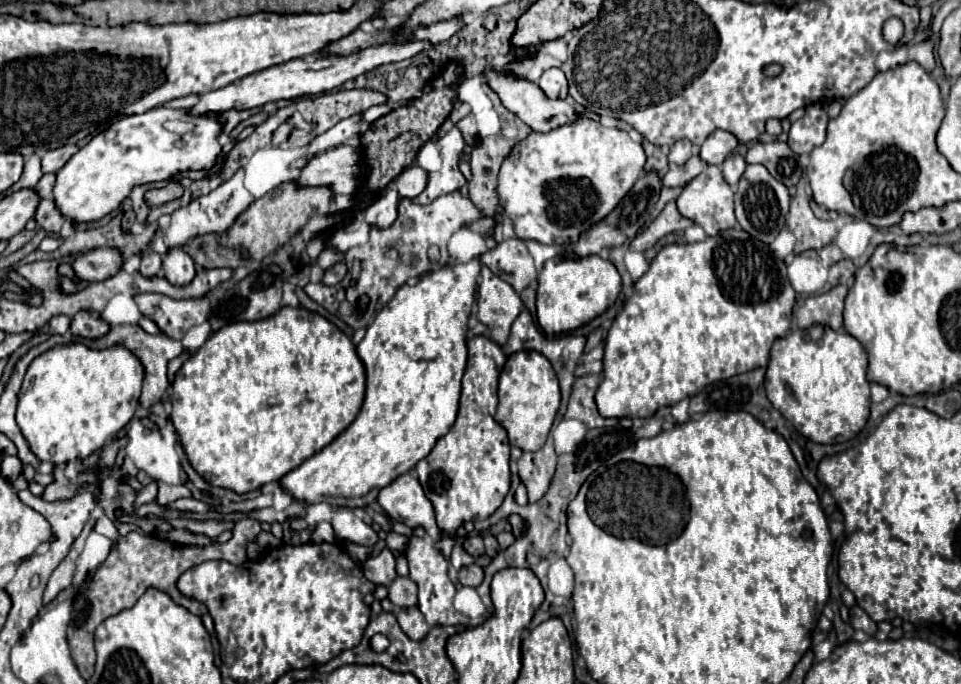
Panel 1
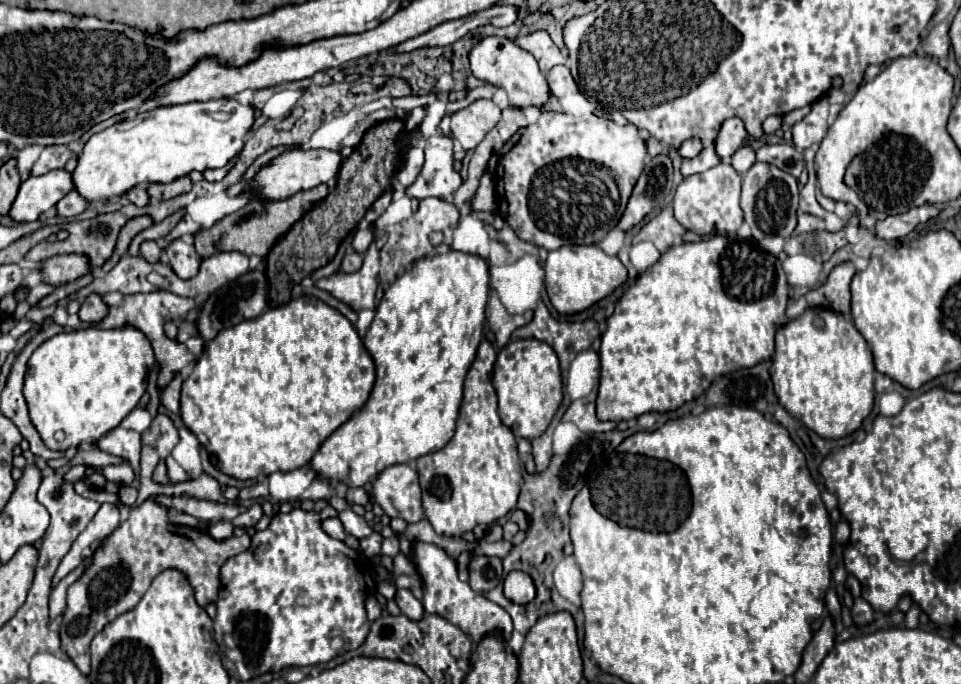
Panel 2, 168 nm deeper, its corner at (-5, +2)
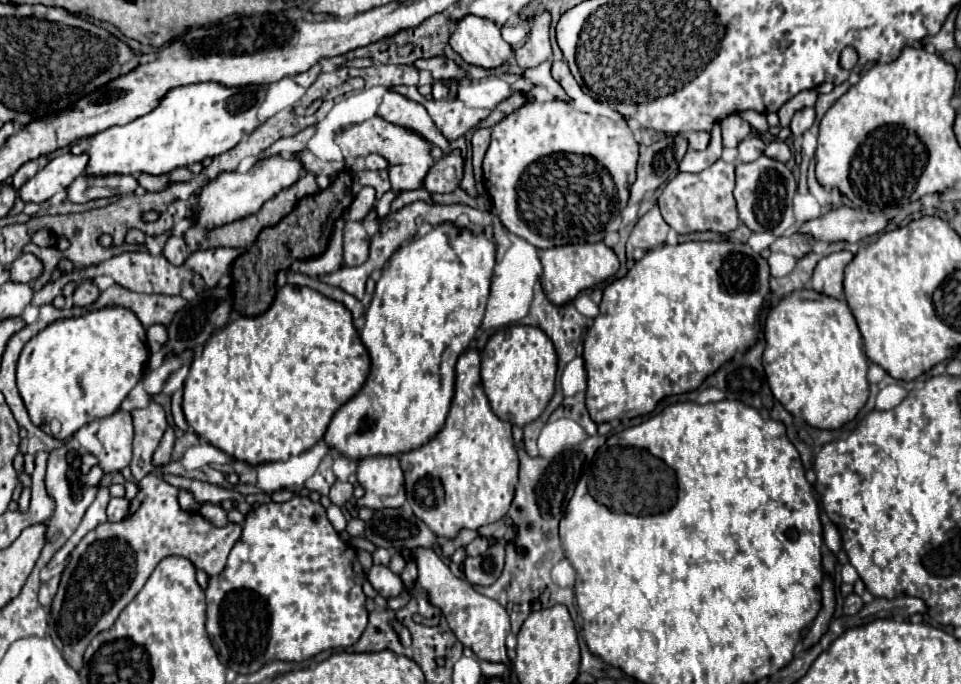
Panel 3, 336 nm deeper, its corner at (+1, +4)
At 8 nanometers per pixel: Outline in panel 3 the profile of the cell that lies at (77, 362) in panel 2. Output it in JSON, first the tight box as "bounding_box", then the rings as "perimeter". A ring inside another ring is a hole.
{"bounding_box":[16,307,146,441],"perimeter":[[[106,307],[82,317],[54,321],[36,337],[32,337],[20,353],[16,381],[32,423],[42,431],[64,441],[70,439],[80,427],[96,419],[114,415],[120,409],[120,403],[142,379],[146,361],[146,329],[138,321],[138,317],[124,307]]]}

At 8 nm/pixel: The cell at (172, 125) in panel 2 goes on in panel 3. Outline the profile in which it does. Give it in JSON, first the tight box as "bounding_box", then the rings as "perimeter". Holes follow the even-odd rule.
{"bounding_box":[84,83,268,175],"perimeter":[[[218,83],[178,87],[170,91],[154,111],[126,125],[114,125],[92,135],[88,147],[90,161],[84,175],[164,175],[178,167],[200,163],[206,157],[218,157],[234,149],[244,135],[252,133],[260,125],[256,111],[266,89],[268,87],[230,89]]]}

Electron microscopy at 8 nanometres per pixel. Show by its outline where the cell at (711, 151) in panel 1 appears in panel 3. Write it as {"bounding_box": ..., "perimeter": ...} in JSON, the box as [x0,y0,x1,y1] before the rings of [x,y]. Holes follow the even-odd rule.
{"bounding_box":[720,115,752,147],"perimeter":[[[730,115],[720,125],[722,125],[722,143],[724,143],[724,147],[736,147],[752,131],[748,121],[744,121],[740,115]]]}

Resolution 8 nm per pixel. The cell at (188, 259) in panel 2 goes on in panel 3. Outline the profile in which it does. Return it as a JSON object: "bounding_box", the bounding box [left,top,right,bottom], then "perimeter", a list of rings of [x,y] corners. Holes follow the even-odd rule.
{"bounding_box":[162,237,190,265],"perimeter":[[[170,237],[170,239],[166,241],[162,253],[164,253],[164,257],[166,257],[172,265],[182,265],[182,263],[188,259],[190,249],[186,247],[184,237]]]}

